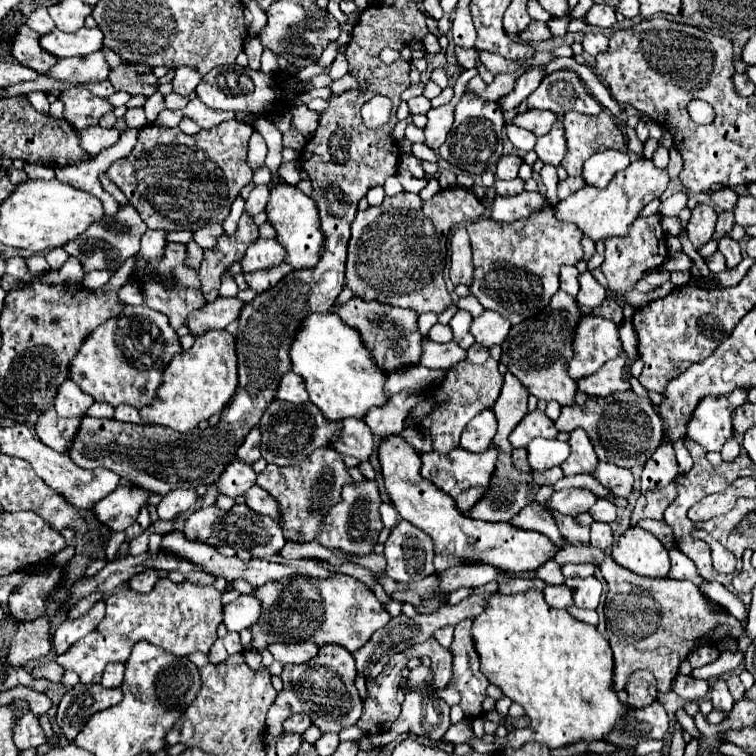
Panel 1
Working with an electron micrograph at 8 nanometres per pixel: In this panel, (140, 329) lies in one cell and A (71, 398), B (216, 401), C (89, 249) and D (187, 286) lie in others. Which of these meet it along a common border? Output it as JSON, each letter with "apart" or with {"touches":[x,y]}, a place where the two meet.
{"A":{"touches":[81,389]},"B":{"touches":[161,383]},"C":"apart","D":{"touches":[163,314]}}

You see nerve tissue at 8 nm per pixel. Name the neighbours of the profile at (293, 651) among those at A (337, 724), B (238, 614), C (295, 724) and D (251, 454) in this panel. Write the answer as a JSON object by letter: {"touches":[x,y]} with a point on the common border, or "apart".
{"A":{"touches":[304,661]},"B":"apart","C":"apart","D":"apart"}

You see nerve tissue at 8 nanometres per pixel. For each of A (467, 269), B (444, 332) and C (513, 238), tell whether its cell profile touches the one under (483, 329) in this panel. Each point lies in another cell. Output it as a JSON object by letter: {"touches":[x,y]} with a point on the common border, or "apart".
{"A":"apart","B":"apart","C":{"touches":[500,315]}}

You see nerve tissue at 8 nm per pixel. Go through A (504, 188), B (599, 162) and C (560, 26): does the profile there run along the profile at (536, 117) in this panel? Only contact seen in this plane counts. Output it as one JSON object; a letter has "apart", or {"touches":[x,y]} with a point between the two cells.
{"A":"apart","B":"apart","C":"apart"}

